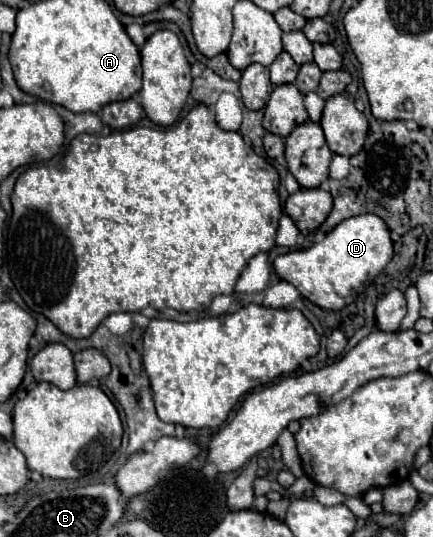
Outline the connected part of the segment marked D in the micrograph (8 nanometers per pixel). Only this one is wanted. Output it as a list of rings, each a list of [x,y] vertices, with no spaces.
[[[364,213],[342,221],[326,235],[324,241],[314,243],[310,249],[298,249],[276,257],[274,271],[318,307],[338,311],[352,303],[390,263],[390,259],[392,239],[386,223],[374,213]]]

